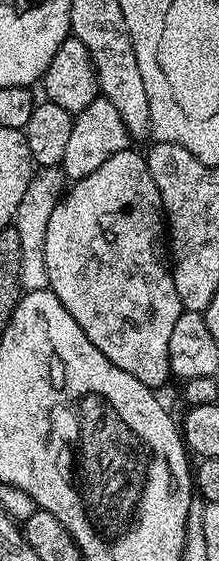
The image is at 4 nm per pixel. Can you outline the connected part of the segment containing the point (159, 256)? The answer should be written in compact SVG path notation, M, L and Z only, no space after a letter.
M134 148L108 156L96 172L77 179L52 208L48 233L44 236L44 264L48 268L49 290L72 312L72 320L84 328L84 336L116 368L124 368L128 376L136 376L140 384L159 388L171 381L168 344L172 328L182 315L182 301L176 296L176 284L168 261L168 227L160 192L145 157Z

